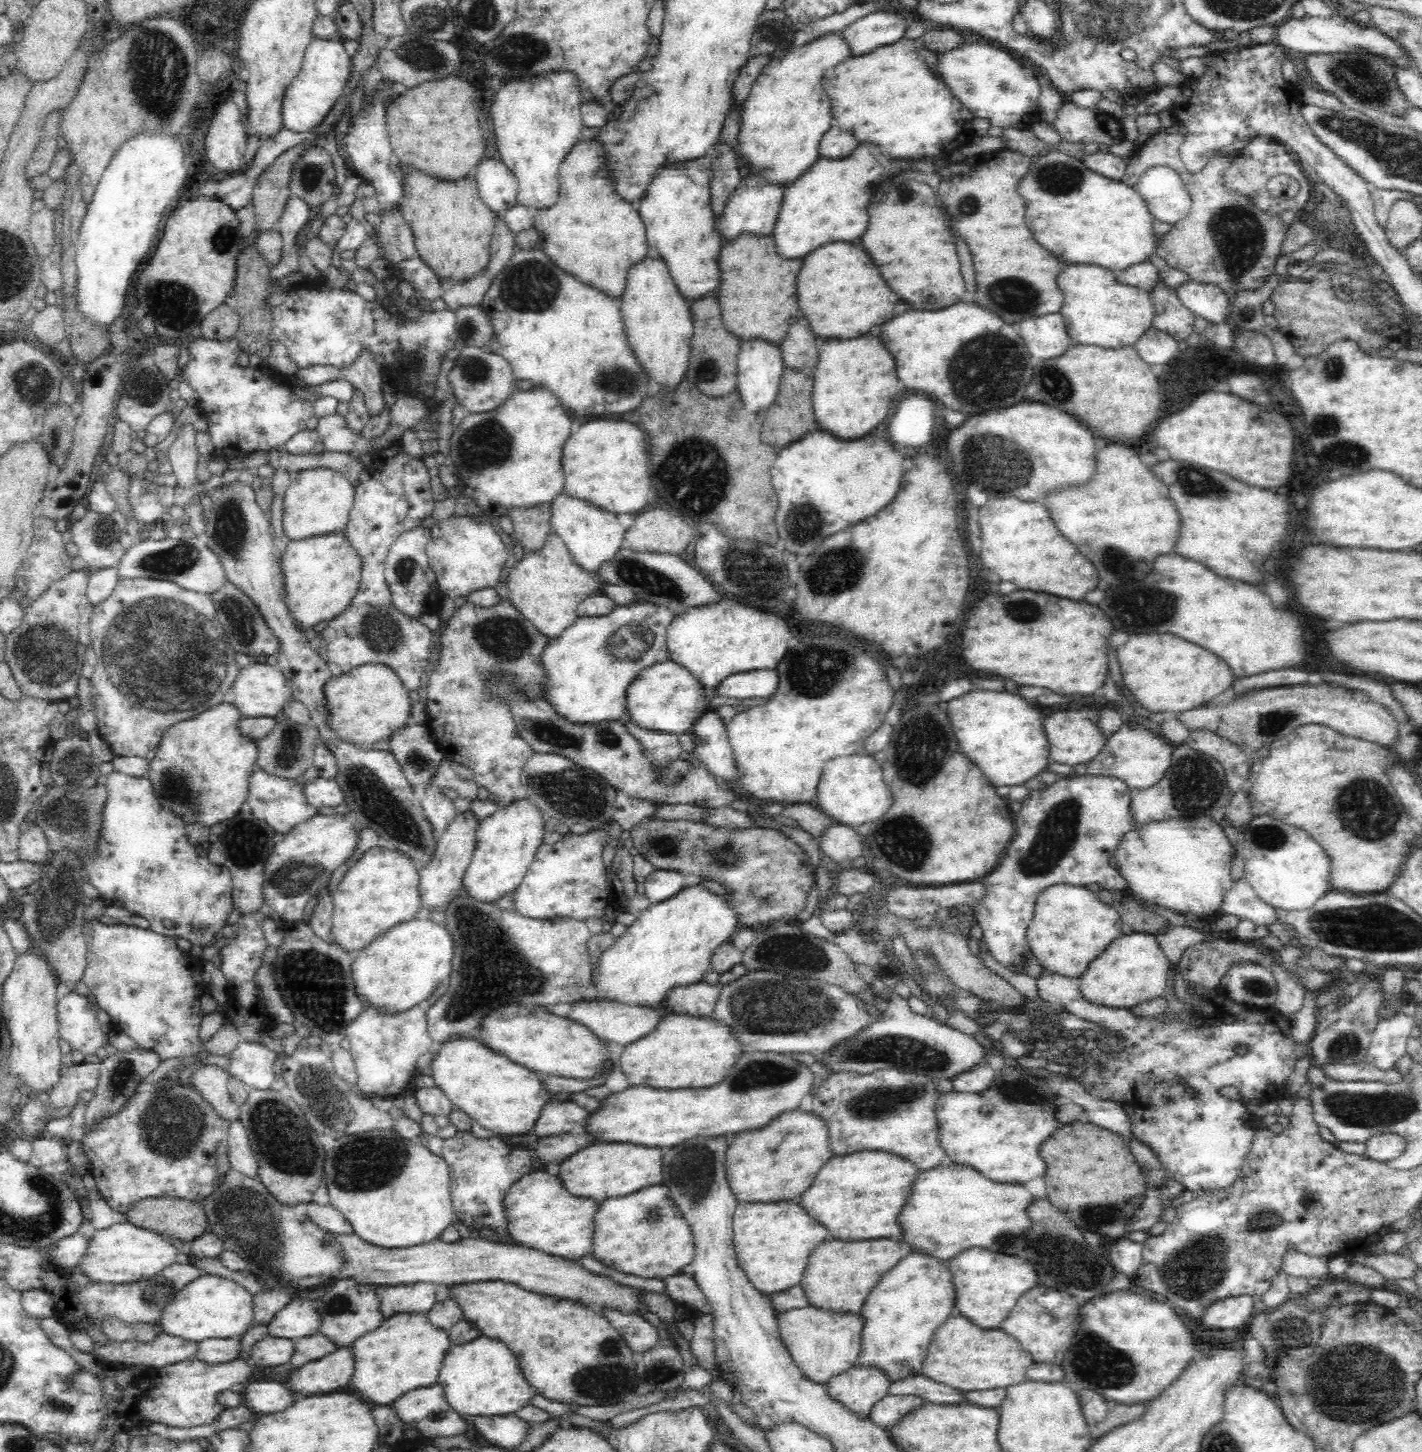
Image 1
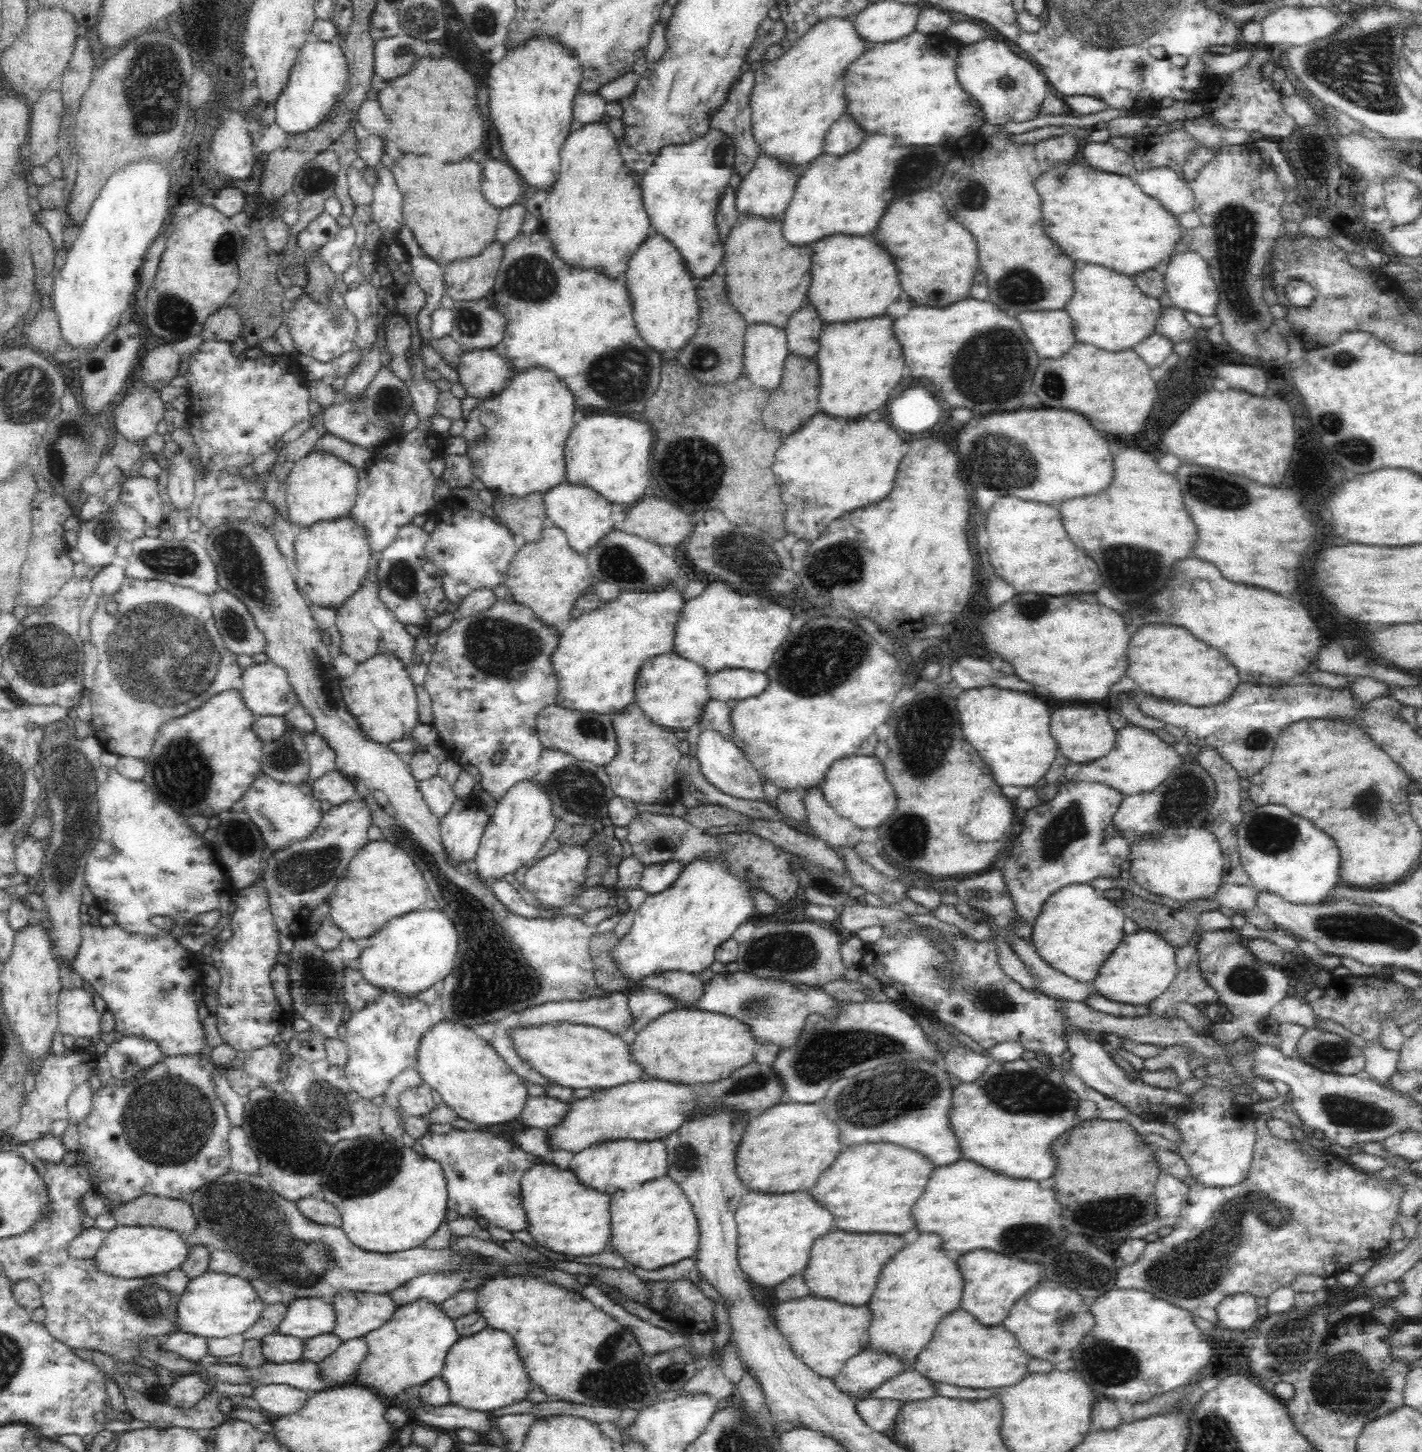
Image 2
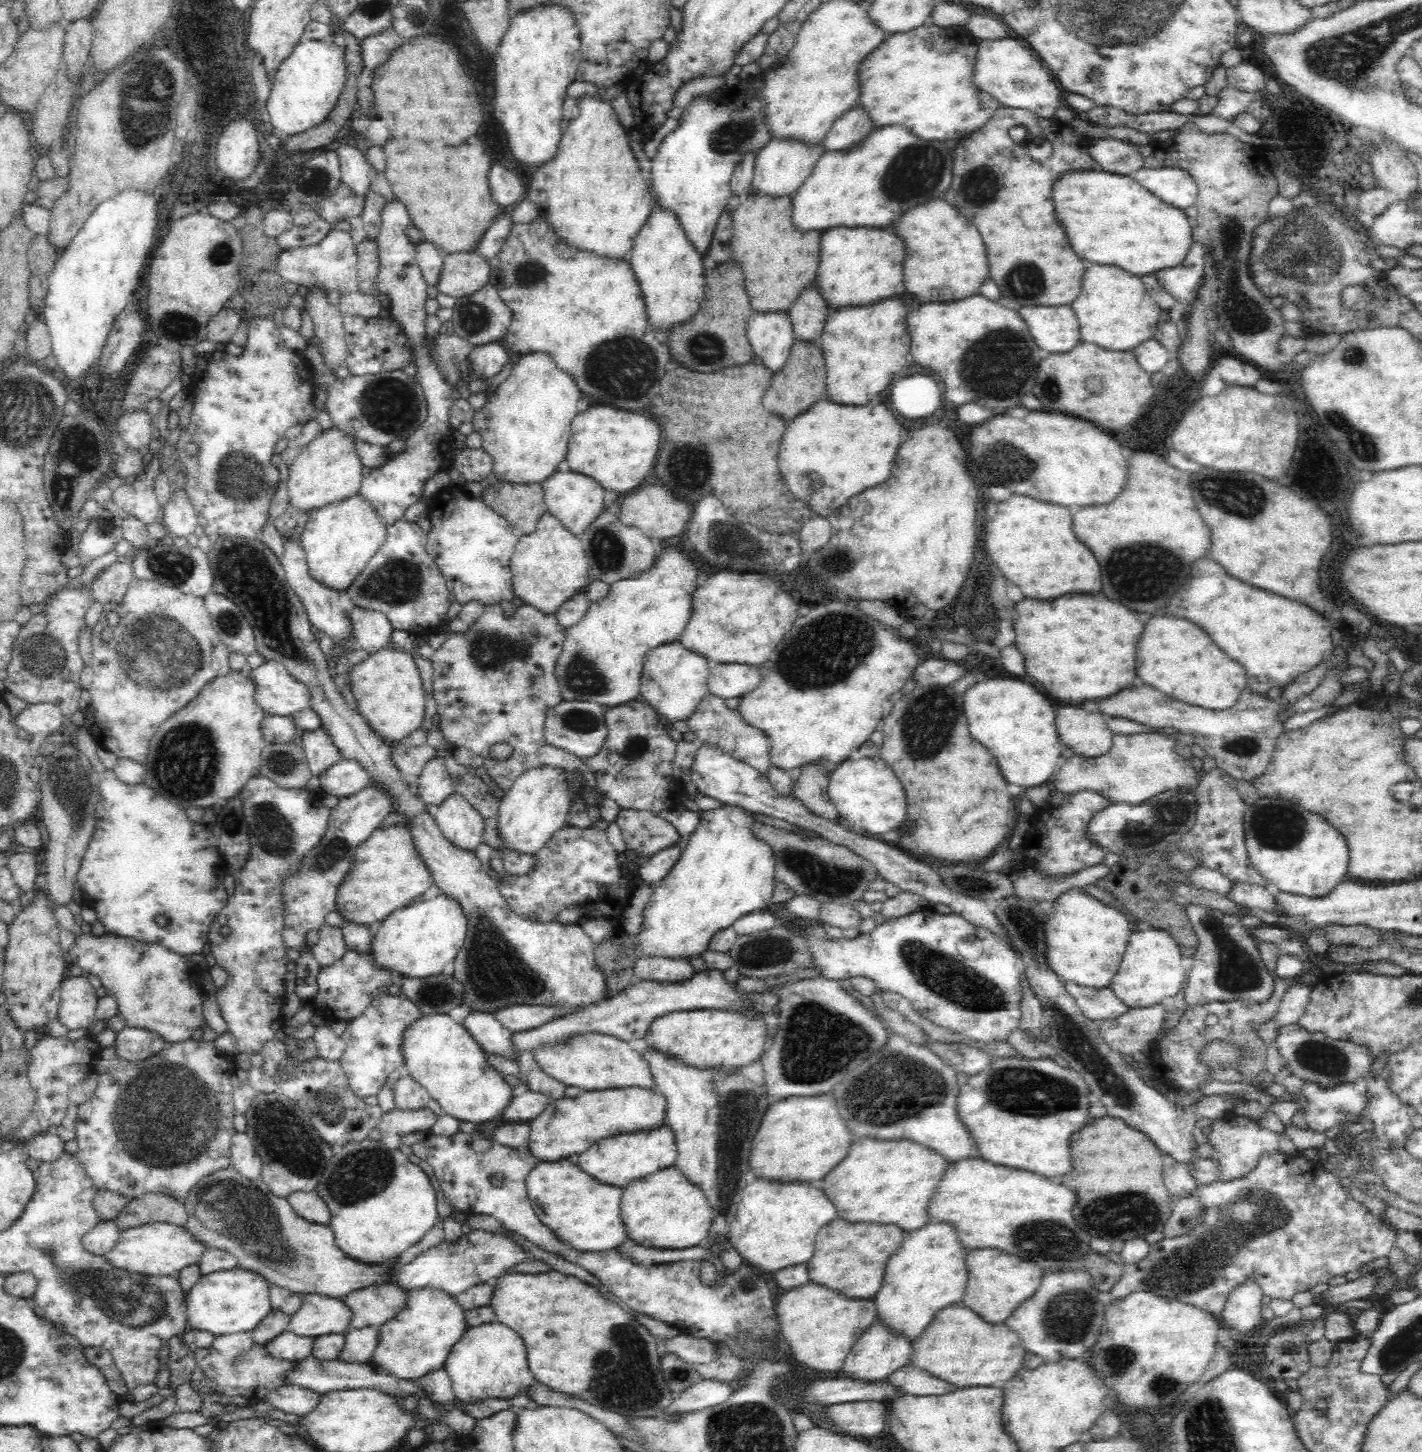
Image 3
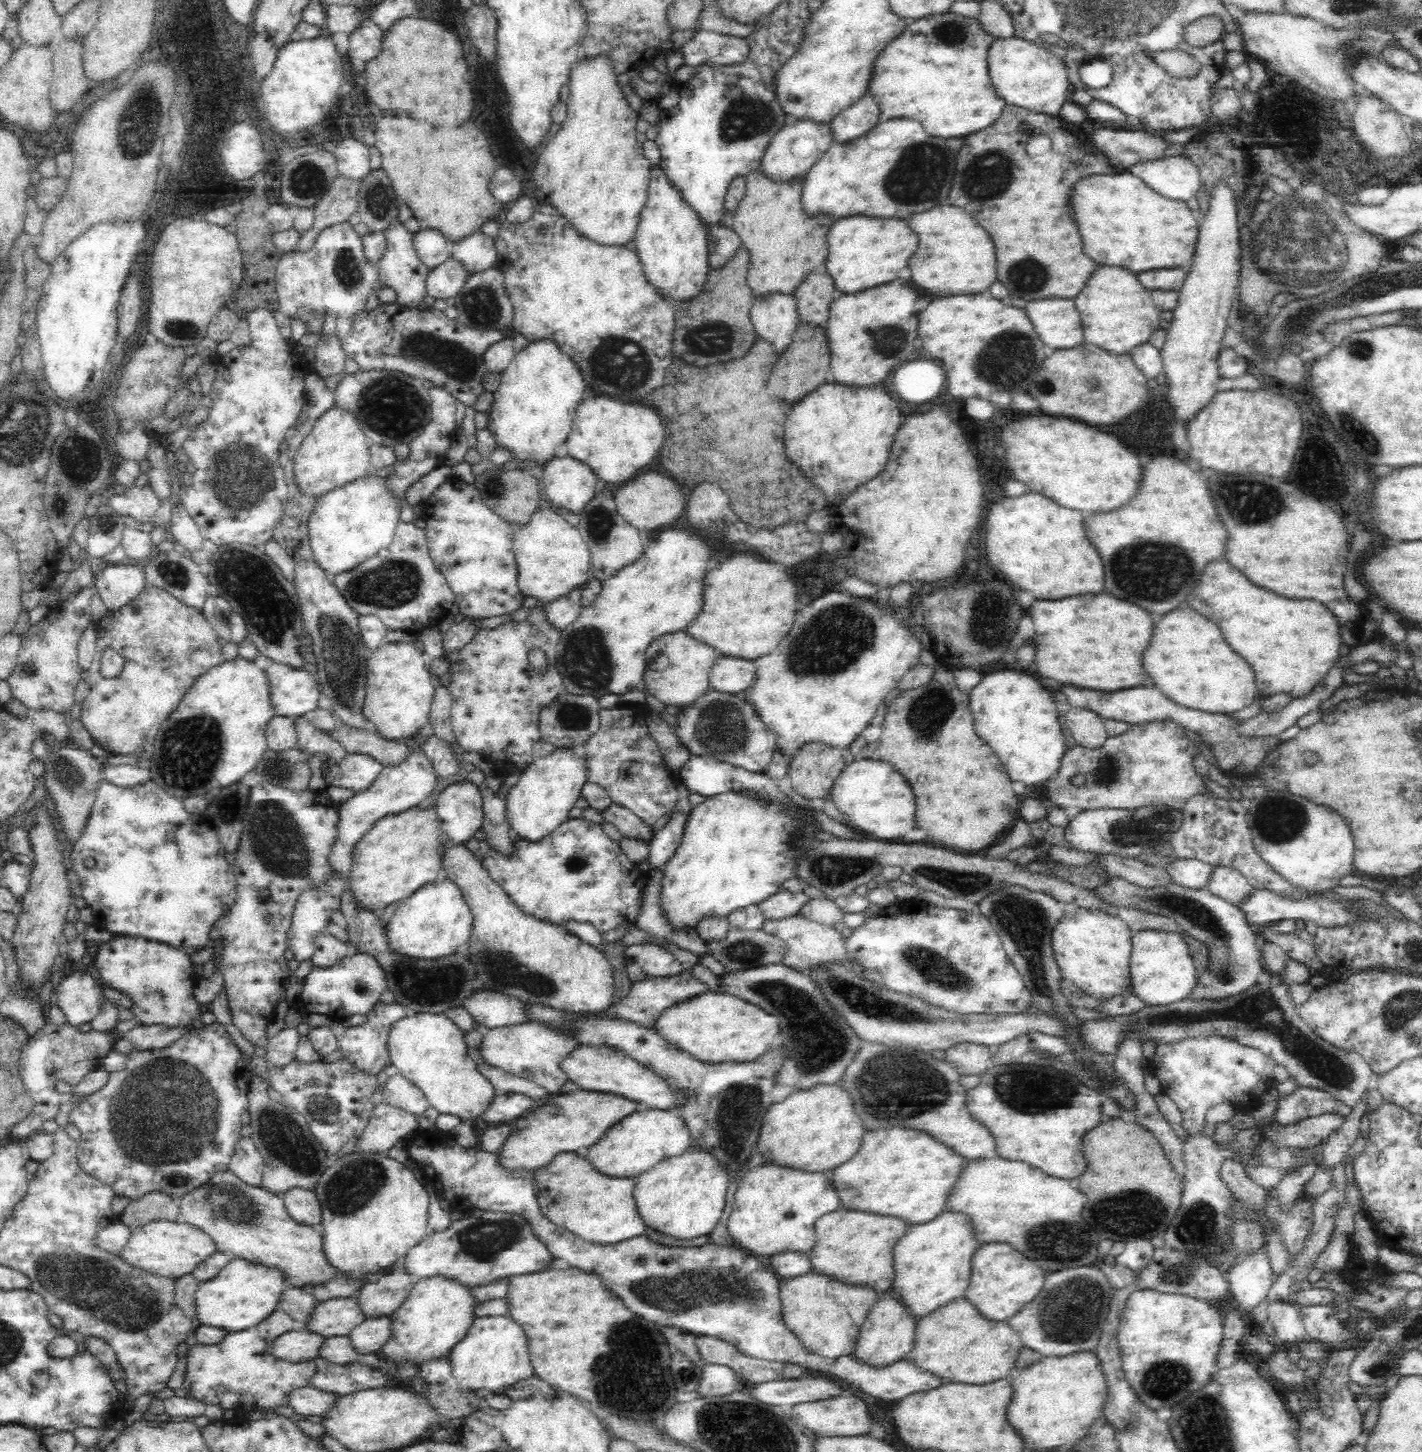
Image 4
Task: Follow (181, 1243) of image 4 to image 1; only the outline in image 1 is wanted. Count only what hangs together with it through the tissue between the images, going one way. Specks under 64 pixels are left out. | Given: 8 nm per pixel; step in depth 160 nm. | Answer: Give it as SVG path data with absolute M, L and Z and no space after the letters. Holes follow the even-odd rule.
M124 1221L108 1228L95 1229L89 1237L86 1252L76 1267L92 1282L130 1284L150 1278L165 1266L172 1264L176 1260L176 1253L178 1249L168 1244L164 1235Z

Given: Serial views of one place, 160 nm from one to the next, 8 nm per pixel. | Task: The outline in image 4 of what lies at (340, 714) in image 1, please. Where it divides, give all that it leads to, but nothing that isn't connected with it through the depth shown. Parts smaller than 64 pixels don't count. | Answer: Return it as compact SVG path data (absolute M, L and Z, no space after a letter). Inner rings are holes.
M407 639L403 642L385 642L368 652L363 714L366 720L374 723L375 732L379 735L388 740L410 741L416 738L420 728L429 724L435 685L428 662L425 654Z

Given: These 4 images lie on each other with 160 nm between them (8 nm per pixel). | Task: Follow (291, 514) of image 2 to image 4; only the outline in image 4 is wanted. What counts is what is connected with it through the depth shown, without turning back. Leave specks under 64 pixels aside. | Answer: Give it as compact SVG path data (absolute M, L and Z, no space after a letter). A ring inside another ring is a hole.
M332 406L315 422L311 434L302 442L292 462L295 485L300 496L318 500L336 488L366 477L367 471L372 469L367 444L368 439L357 420L347 410Z

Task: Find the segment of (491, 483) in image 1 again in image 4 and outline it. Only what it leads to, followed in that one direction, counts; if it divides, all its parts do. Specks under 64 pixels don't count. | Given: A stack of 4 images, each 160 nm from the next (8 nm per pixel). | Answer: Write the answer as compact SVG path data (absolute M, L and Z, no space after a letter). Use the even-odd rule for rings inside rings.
M541 339L516 353L500 376L501 383L487 410L487 429L494 435L496 446L512 455L512 462L522 464L526 471L532 466L544 469L556 458L556 448L572 433L576 410L586 390L578 367L551 339Z

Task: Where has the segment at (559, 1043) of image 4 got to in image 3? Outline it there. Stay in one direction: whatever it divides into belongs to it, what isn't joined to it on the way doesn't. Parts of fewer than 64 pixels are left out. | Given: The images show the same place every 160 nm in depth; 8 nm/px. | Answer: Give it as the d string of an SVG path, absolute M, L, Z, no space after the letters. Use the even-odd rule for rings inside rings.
M706 968L699 972L696 971L696 973L695 978L688 983L663 984L639 980L636 984L630 984L616 995L608 995L600 1003L584 1005L580 1012L574 1012L570 1016L562 1016L556 1020L552 1018L552 1022L546 1022L546 1024L538 1026L534 1030L528 1030L528 1032L516 1032L514 1044L521 1053L520 1061L516 1064L518 1064L521 1074L526 1076L528 1088L534 1092L541 1092L554 1100L565 1097L564 1090L567 1086L546 1076L532 1059L532 1049L540 1043L559 1043L576 1033L590 1031L612 1035L620 1040L630 1042L630 1040L646 1036L650 1024L658 1017L686 1010L728 1010L750 1018L763 1018L764 1012L760 1008L756 1008L756 998L754 997L754 1000L748 998L747 991L738 988L737 982L728 982L721 970Z

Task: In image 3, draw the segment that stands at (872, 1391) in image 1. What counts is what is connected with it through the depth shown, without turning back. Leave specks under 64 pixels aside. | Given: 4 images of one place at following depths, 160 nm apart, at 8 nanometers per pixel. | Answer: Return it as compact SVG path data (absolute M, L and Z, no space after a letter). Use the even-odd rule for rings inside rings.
M874 1322L870 1328L864 1331L864 1334L852 1347L850 1354L846 1356L840 1375L866 1382L886 1381L892 1372L896 1372L910 1363L911 1350L911 1342L908 1342L903 1336L893 1335L883 1326Z

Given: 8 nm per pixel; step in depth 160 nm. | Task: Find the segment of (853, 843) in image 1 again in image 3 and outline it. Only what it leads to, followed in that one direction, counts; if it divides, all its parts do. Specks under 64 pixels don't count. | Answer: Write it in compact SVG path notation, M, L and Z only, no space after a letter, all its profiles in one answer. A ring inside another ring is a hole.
M808 764L795 779L792 796L798 799L814 816L838 823L840 813L827 795L829 773L823 766Z

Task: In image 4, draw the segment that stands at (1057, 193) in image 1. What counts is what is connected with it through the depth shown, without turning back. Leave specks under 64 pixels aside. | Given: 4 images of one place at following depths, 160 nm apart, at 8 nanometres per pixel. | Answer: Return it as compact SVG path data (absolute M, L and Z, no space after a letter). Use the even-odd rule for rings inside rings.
M1130 171L1093 174L1081 178L1070 190L1070 208L1074 212L1074 220L1084 244L1082 250L1090 260L1098 264L1110 264L1139 274L1189 265L1194 256L1199 238L1199 221L1186 202L1160 196Z

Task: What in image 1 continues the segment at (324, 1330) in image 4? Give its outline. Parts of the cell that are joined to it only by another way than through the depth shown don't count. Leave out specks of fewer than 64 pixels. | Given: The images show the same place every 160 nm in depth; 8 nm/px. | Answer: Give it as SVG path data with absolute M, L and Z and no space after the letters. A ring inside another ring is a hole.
M292 1298L267 1324L268 1335L295 1341L319 1332L320 1317L313 1302Z

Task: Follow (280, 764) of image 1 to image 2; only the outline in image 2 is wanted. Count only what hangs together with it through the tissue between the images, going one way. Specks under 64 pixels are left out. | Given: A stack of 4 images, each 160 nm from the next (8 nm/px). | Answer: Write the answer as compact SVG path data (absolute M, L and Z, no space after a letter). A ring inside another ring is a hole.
M288 726L280 738L263 743L260 763L262 773L293 785L299 785L309 778L309 754L305 735Z

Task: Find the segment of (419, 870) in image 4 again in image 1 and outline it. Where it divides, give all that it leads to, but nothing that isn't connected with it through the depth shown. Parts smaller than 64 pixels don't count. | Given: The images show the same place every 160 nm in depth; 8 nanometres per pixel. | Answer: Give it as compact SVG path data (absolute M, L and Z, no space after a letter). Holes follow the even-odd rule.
M380 845L370 848L362 858L356 860L332 894L334 902L330 939L348 954L362 951L378 935L398 924L415 920L420 913L419 872L406 855Z

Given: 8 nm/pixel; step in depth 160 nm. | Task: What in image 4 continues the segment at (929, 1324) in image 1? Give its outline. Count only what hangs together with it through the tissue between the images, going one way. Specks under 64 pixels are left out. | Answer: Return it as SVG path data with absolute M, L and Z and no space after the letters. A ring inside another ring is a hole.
M941 1212L930 1222L907 1224L904 1236L892 1251L891 1294L916 1321L964 1297L972 1272L971 1256L978 1246L968 1217L961 1212Z

